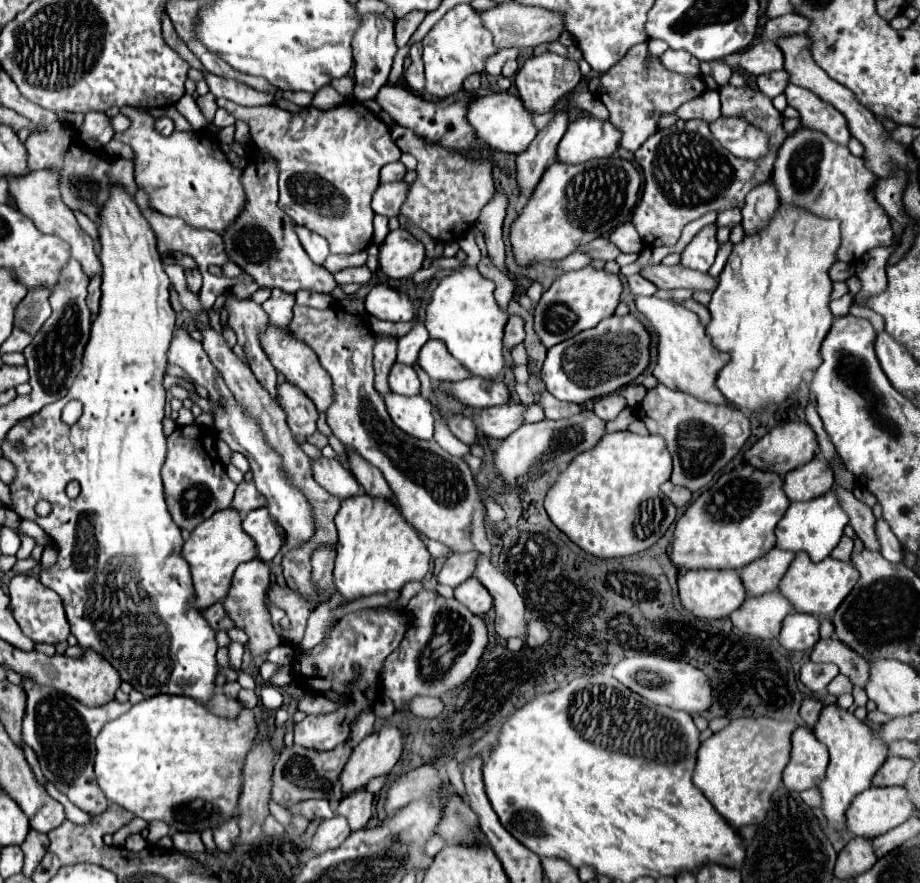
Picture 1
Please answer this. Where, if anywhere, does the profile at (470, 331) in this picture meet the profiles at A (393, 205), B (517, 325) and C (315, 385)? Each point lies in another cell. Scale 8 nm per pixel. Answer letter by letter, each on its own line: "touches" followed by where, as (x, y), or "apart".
A: apart
B: touches (503, 331)
C: apart

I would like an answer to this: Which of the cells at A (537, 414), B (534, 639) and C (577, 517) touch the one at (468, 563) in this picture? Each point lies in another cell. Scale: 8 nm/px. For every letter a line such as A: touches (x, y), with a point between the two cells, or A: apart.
A: apart
B: apart
C: apart

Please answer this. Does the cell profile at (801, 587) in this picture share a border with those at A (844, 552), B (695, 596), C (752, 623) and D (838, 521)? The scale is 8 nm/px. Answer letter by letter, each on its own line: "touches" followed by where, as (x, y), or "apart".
A: touches (839, 559)
B: apart
C: touches (786, 599)
D: touches (810, 556)

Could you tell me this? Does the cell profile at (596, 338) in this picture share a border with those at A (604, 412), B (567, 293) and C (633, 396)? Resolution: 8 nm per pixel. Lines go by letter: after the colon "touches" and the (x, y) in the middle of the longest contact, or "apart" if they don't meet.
A: touches (603, 395)
B: touches (581, 331)
C: touches (625, 386)

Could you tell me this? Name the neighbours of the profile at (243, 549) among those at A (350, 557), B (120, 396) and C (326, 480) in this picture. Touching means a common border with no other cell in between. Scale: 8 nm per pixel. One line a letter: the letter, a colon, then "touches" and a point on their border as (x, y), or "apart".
A: apart
B: touches (191, 577)
C: apart

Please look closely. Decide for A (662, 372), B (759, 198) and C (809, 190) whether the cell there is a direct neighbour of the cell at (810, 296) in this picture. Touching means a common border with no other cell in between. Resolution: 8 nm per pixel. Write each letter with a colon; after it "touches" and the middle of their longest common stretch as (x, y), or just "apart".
A: touches (721, 367)
B: touches (764, 228)
C: touches (823, 218)

